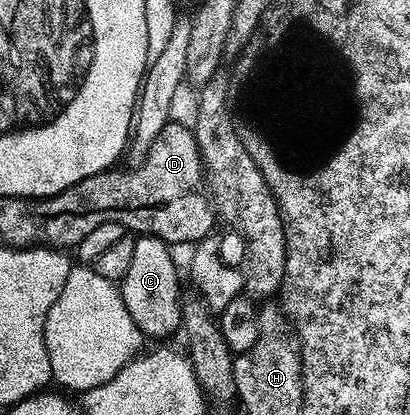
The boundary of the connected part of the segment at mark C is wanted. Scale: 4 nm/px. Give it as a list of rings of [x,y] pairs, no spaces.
[[[148,234],[138,235],[135,239],[135,251],[131,254],[131,266],[127,266],[127,274],[119,282],[123,306],[127,306],[127,314],[139,326],[142,337],[169,336],[173,331],[181,328],[181,280],[177,277],[177,264],[173,261],[174,249],[157,236]]]

